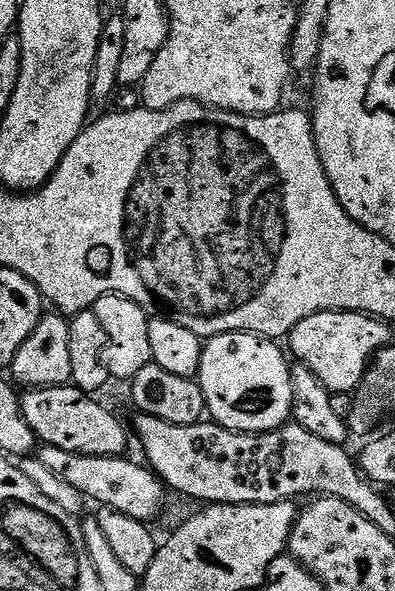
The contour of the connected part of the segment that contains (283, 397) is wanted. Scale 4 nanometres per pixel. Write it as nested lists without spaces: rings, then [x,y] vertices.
[[[226,332],[220,336],[212,336],[204,343],[197,379],[205,394],[207,412],[214,423],[234,432],[271,432],[292,419],[292,365],[287,364],[285,352],[283,357],[282,350],[275,344],[278,343],[274,339],[256,336],[253,332]]]

